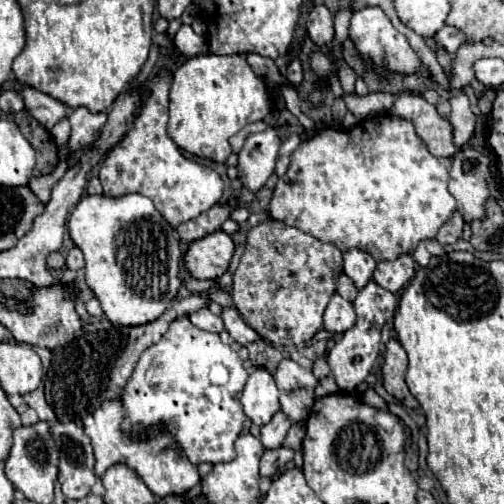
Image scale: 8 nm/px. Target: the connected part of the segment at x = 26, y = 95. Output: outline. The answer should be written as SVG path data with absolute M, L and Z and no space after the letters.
M25 87L25 89L21 91L21 95L23 95L23 99L25 99L25 109L27 109L47 131L51 131L55 123L59 123L61 119L67 117L67 107L65 107L61 101L53 99L51 95L47 95L47 93L41 93L41 91L33 89L33 87Z

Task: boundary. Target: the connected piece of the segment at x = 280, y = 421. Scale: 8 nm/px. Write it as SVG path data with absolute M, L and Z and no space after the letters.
M277 411L273 415L273 419L261 427L261 443L265 445L265 449L279 447L291 425L293 425L293 421L283 411Z

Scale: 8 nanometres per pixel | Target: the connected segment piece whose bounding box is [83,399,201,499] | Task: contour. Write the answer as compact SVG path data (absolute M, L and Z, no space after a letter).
M107 399L107 403L103 403L103 407L93 411L91 417L87 417L83 421L85 433L91 437L91 443L95 449L95 459L97 459L95 475L97 477L103 477L103 471L113 467L115 463L123 463L123 465L135 469L137 475L145 481L145 485L153 491L153 495L157 495L161 499L167 495L185 495L189 489L199 485L201 477L199 477L197 465L193 465L179 449L171 447L171 443L175 443L175 437L163 423L159 423L155 427L141 427L139 431L131 431L131 435L129 435L121 429L123 419L125 419L123 401Z

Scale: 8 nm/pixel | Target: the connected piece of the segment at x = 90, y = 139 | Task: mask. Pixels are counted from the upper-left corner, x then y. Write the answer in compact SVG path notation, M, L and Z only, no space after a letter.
M77 107L73 109L73 113L67 117L71 123L71 137L69 137L69 145L67 149L61 149L61 157L67 157L67 151L79 151L87 149L95 143L97 133L103 129L103 125L107 123L107 113L91 113L85 107Z

